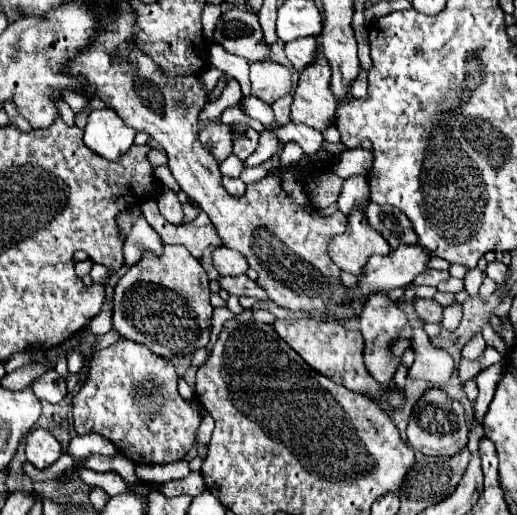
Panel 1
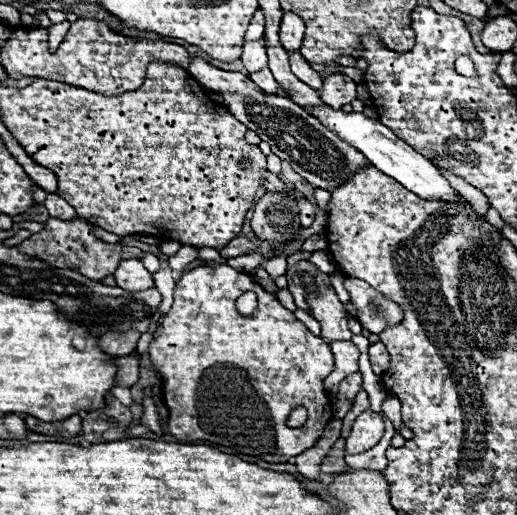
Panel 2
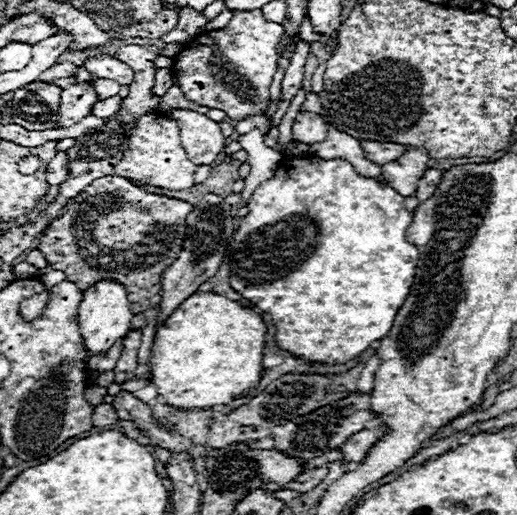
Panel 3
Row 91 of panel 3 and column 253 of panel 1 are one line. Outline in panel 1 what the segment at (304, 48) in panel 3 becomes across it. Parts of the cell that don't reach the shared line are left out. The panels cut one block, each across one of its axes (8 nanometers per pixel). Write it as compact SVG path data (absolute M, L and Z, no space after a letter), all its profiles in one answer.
M246 274L234 276L234 278L218 278L218 280L220 280L220 286L224 290L228 290L230 294L234 294L234 296L252 296L252 298L262 300L262 302L270 300L268 294L266 294L266 290L262 290L262 286L258 286L256 282L252 282Z

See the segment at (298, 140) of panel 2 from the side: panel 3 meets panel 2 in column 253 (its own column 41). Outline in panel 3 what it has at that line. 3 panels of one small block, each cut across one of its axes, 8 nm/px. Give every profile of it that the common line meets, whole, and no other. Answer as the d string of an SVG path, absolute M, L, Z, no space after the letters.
M30 82L14 90L14 112L10 112L10 120L24 126L26 130L54 128L60 108L60 92L62 88L48 82Z

